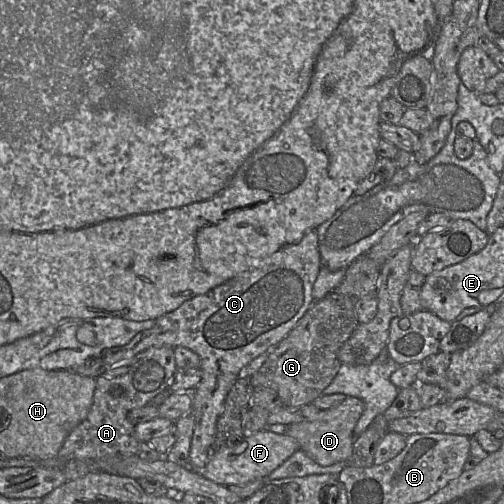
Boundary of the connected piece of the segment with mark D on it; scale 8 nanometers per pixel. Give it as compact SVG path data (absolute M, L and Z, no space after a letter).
M346 397L338 405L321 410L316 420L287 425L285 433L296 439L299 449L303 450L308 457L321 466L348 463L355 440L354 427L363 411L364 403L362 400L356 397Z

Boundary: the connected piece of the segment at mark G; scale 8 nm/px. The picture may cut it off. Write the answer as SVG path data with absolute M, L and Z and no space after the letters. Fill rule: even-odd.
M322 265L313 285L314 302L288 335L260 360L259 368L250 376L254 388L275 390L283 406L287 407L312 403L322 395L323 390L332 382L340 369L341 363L337 357L340 347L350 338L359 324L353 307L355 299L333 292L341 284L343 277L344 270L332 271Z

